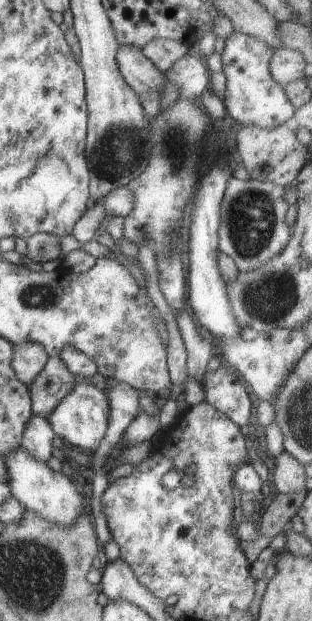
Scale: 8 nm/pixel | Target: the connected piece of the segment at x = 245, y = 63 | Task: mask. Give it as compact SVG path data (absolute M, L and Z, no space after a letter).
M236 29L225 39L221 60L227 80L222 101L228 115L241 125L274 129L293 123L296 109L287 98L283 86L271 75L270 61L275 50L260 38Z

